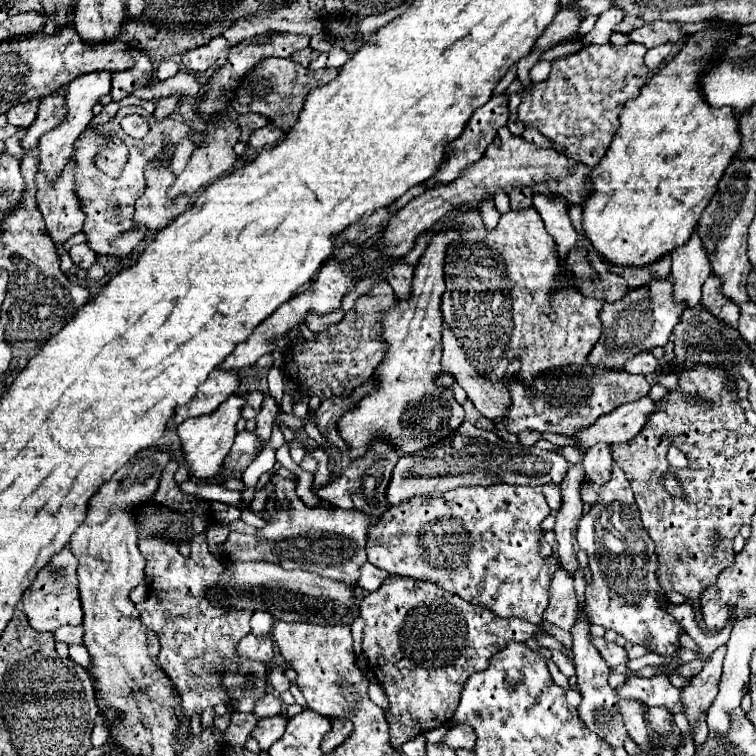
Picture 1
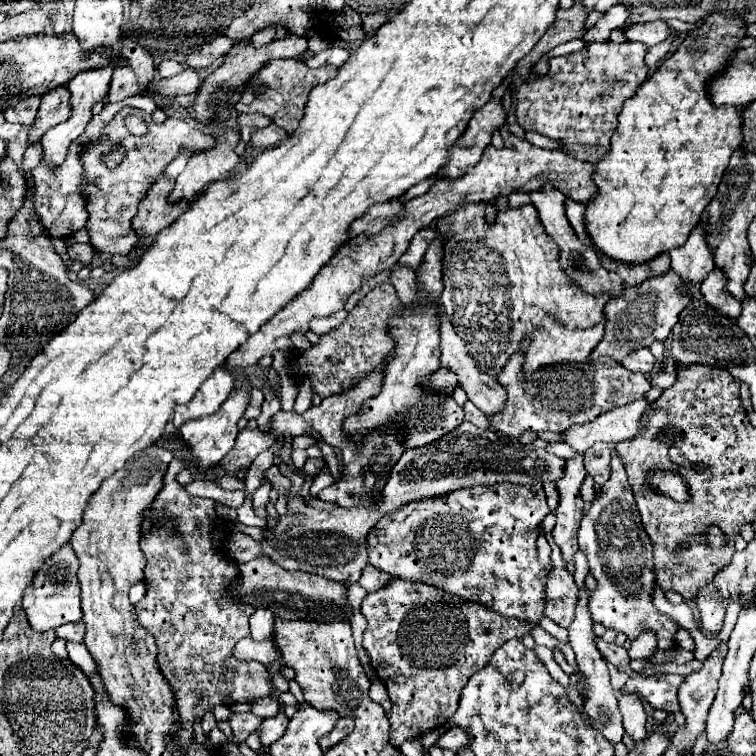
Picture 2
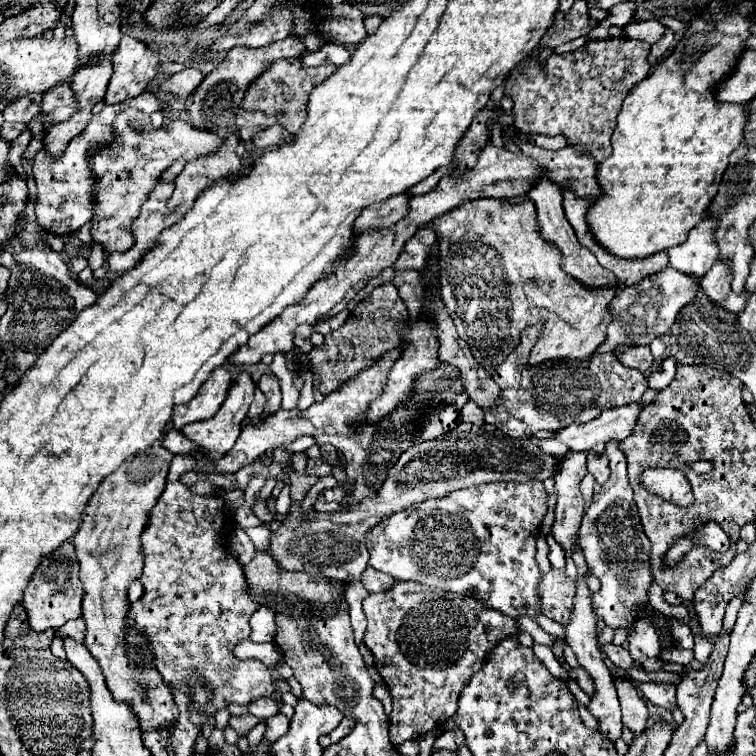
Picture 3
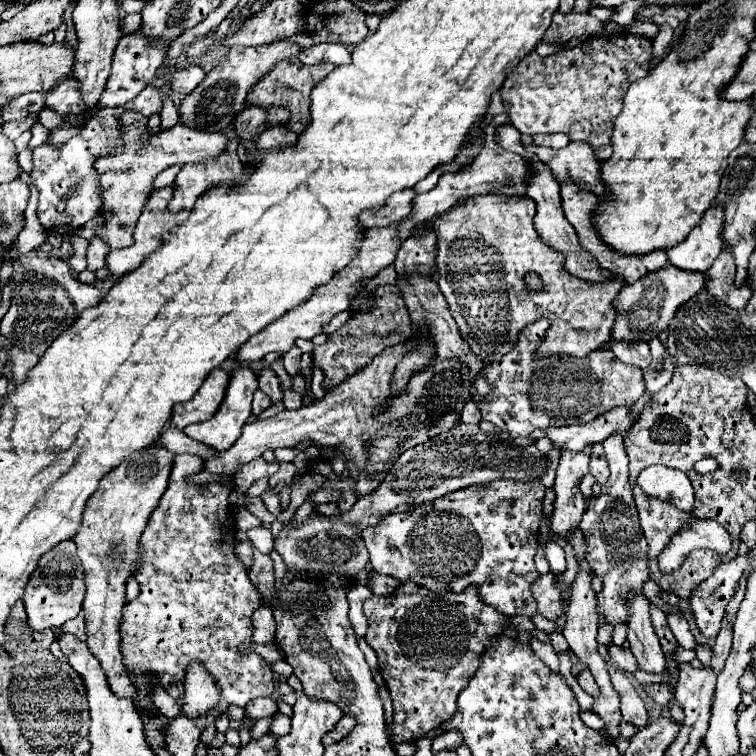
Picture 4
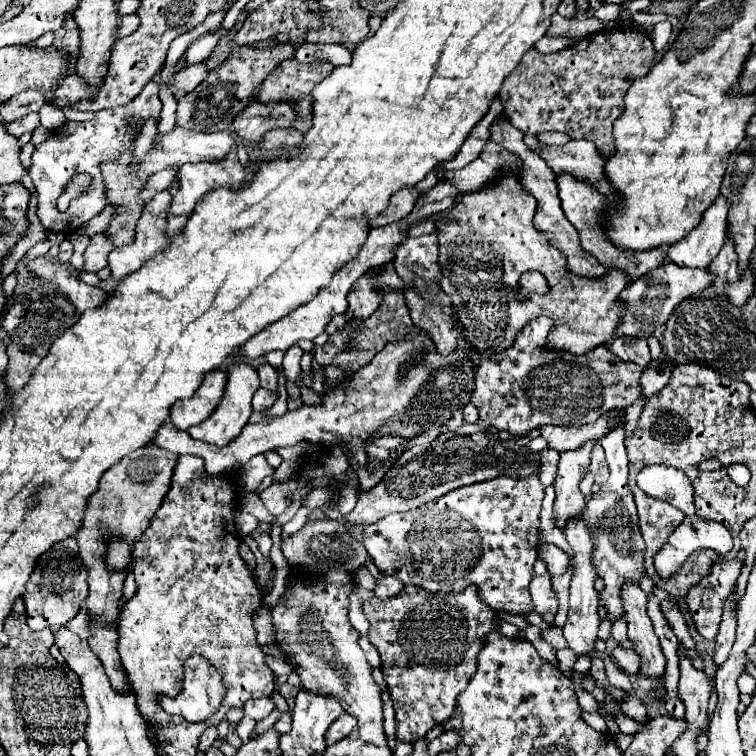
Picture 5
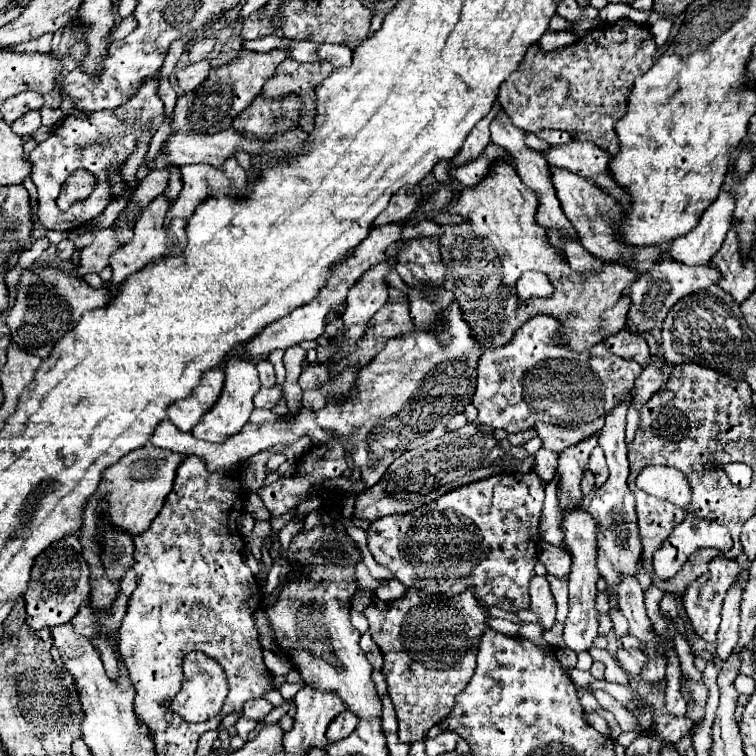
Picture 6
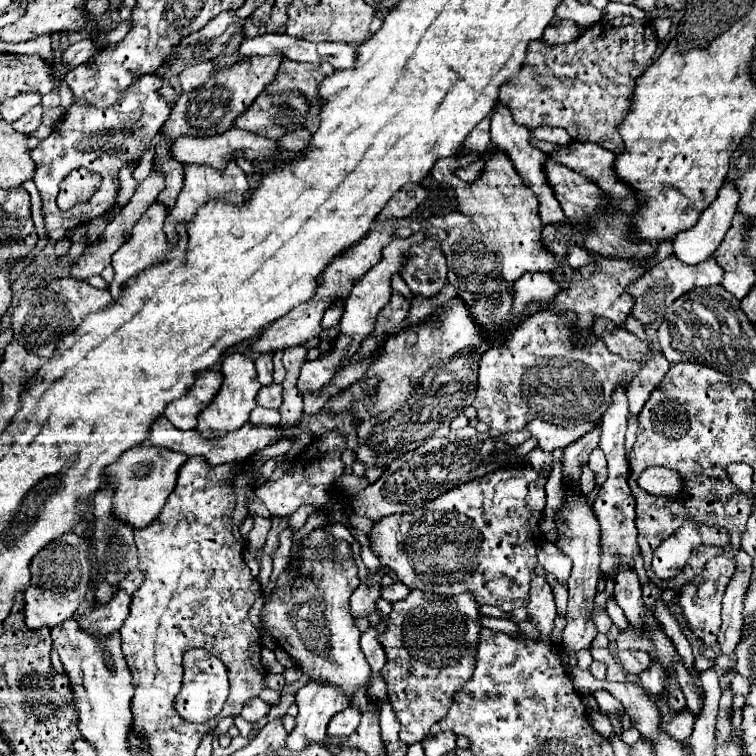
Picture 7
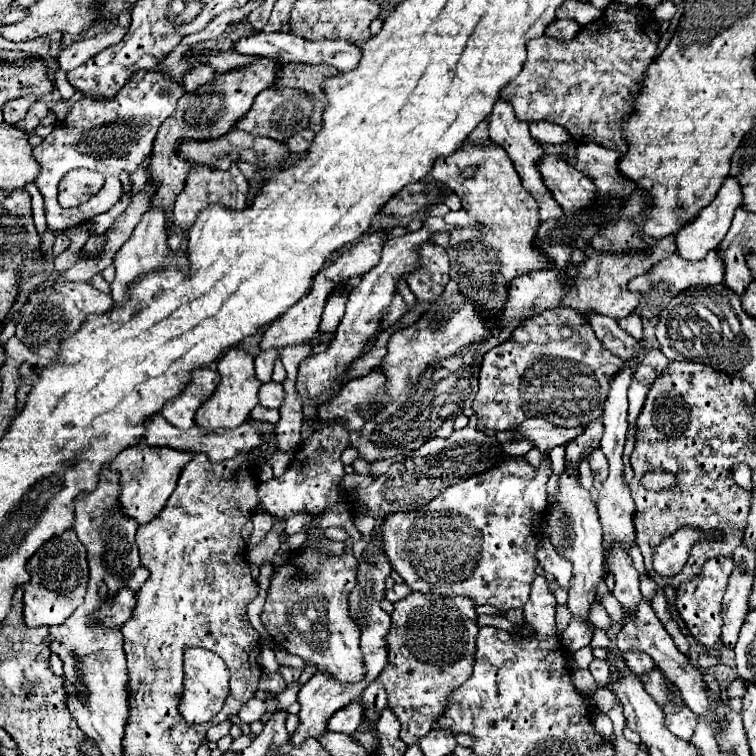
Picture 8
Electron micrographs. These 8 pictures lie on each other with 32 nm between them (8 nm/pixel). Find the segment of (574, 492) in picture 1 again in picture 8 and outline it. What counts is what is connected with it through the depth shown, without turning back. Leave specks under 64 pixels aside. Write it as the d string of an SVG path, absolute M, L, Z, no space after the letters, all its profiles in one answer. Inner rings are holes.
M598 418L590 422L584 434L580 434L566 446L566 460L572 460L572 464L580 464L582 458L586 458L594 448L598 448L600 436L602 436L602 420Z

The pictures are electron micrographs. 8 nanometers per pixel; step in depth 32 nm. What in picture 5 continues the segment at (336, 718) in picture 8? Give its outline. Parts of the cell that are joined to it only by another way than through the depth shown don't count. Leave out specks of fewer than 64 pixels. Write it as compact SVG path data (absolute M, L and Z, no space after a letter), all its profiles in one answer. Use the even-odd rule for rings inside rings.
M344 712L344 714L332 724L332 728L326 732L326 736L324 736L326 744L334 744L334 742L346 738L346 736L354 730L354 726L356 726L356 718L354 718L354 716L348 716L348 714Z

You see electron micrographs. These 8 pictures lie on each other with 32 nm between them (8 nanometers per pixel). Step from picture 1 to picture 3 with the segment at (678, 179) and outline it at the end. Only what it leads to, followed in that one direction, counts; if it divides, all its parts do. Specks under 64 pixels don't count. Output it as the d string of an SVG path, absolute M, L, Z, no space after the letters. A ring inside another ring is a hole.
M714 2L708 10L704 10L700 16L696 16L696 20L690 22L690 26L688 26L684 38L680 40L680 44L676 46L676 50L668 58L664 58L646 80L638 82L632 88L632 92L628 94L628 98L624 100L622 110L618 114L618 126L616 126L616 130L612 134L612 154L604 162L598 164L598 172L596 172L598 184L602 188L602 196L592 202L592 206L588 208L588 214L586 214L588 228L594 232L594 240L598 240L598 244L604 250L608 250L612 256L628 258L628 260L648 258L648 256L660 252L660 250L668 250L672 246L682 244L688 238L688 232L702 220L702 214L706 212L706 208L710 206L712 198L716 196L716 188L720 184L720 176L728 168L728 156L744 140L742 128L744 128L744 120L746 120L748 108L742 106L742 104L720 104L720 102L716 102L714 100L714 86L716 86L716 82L722 82L724 76L728 76L732 72L732 66L736 64L736 56L740 56L740 52L744 50L744 40L750 38L750 24L752 24L750 14L752 12L754 12L754 6L750 2L742 2L736 8L730 6L728 2Z

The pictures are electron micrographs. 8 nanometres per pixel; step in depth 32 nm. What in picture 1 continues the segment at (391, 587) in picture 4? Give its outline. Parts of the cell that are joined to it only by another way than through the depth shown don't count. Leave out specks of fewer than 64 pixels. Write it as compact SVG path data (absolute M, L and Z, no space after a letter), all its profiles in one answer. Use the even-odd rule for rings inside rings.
M366 562L362 568L360 568L360 580L358 580L358 586L364 588L366 592L374 592L376 588L382 586L382 582L388 578L388 574L376 566L372 566L370 562Z

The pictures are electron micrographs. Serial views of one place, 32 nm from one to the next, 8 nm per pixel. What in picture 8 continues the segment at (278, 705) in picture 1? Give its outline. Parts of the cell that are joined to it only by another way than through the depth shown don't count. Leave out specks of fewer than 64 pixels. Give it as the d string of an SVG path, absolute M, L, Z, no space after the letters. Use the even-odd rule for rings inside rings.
M260 698L248 700L248 702L242 706L242 710L238 712L238 716L242 718L242 722L246 722L246 724L252 724L252 722L260 720L264 714L266 714L266 704L264 704L264 700L260 700Z

